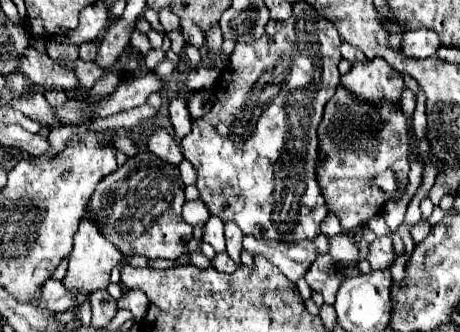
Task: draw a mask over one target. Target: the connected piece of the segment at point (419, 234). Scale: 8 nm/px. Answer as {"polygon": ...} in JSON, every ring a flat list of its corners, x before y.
{"polygon":[[421,219,417,225,413,225,413,227,411,227,411,235,413,235,415,243,423,241,423,239,427,237,427,233,429,233,429,231,431,231,431,225,429,225,429,221,427,221,427,219]]}

